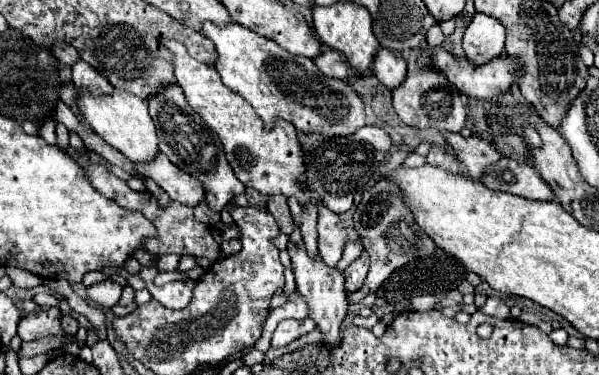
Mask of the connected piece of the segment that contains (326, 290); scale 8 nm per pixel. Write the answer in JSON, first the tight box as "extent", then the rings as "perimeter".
{"extent":[287,228,347,348],"perimeter":[[[295,228],[295,232],[289,236],[289,244],[287,244],[289,256],[291,256],[291,266],[293,266],[293,274],[295,274],[295,282],[297,282],[297,292],[305,298],[307,308],[309,308],[309,318],[315,320],[317,330],[321,330],[323,334],[323,342],[319,346],[333,346],[337,348],[341,338],[339,338],[339,326],[347,316],[347,292],[345,292],[345,278],[337,268],[329,268],[321,258],[309,258],[305,252],[305,244],[303,238],[299,234],[299,228]]]}

